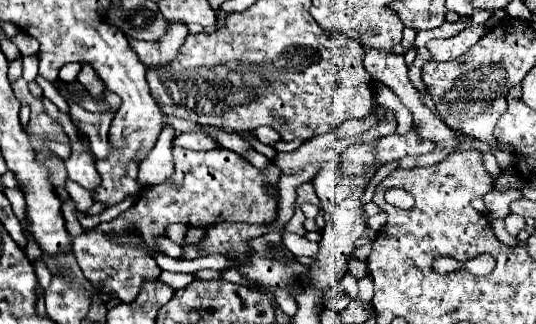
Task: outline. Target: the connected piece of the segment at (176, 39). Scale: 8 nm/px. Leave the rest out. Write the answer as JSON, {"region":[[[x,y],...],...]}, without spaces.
{"region":[[[168,21],[166,33],[158,41],[134,41],[130,39],[132,51],[140,57],[146,67],[162,67],[172,61],[172,55],[182,47],[188,35],[188,27],[182,21]]]}

